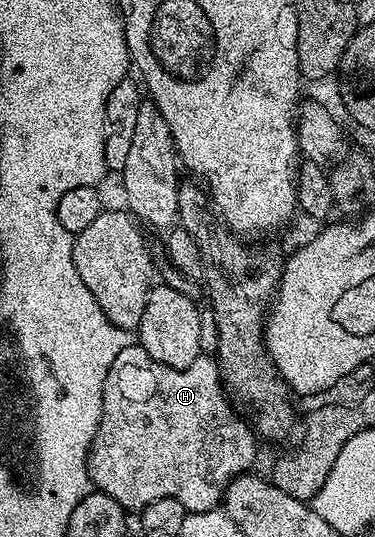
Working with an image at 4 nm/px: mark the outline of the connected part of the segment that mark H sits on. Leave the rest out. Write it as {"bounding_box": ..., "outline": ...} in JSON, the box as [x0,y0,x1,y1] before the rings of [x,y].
{"bounding_box":[87,345,259,513],"outline":[[[134,345],[123,349],[123,353],[115,357],[107,373],[107,381],[103,385],[101,420],[97,426],[93,443],[89,446],[87,466],[92,486],[107,494],[108,497],[113,497],[126,512],[140,513],[147,505],[151,505],[151,501],[159,501],[159,497],[175,497],[175,501],[184,505],[186,512],[211,511],[224,500],[225,491],[229,488],[230,483],[252,468],[249,466],[257,459],[257,443],[259,444],[259,439],[252,426],[238,414],[233,404],[230,403],[229,396],[225,394],[216,358],[202,357],[183,369],[175,369],[155,361],[140,345]]]}

